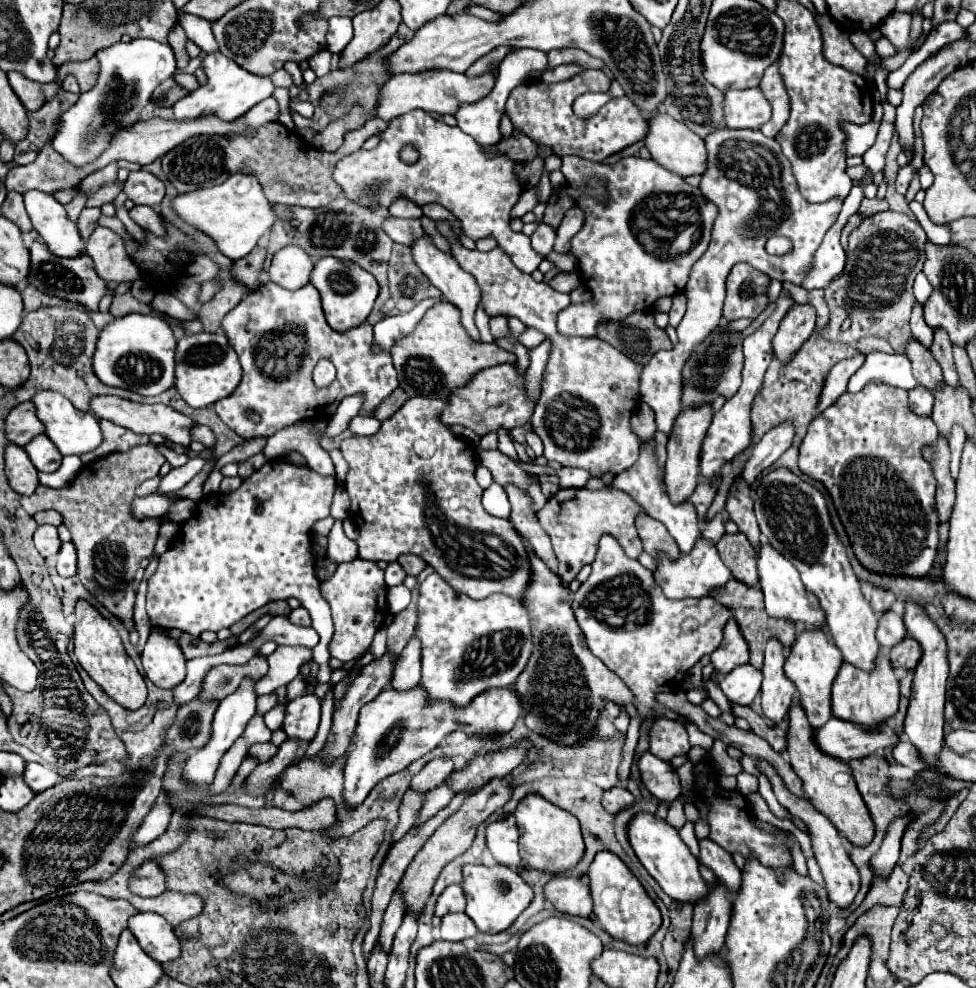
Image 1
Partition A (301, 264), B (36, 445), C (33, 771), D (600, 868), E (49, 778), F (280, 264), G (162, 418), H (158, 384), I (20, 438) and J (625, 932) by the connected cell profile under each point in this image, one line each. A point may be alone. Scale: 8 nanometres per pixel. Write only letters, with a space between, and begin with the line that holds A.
A F
B
C E
D J
G
H
I

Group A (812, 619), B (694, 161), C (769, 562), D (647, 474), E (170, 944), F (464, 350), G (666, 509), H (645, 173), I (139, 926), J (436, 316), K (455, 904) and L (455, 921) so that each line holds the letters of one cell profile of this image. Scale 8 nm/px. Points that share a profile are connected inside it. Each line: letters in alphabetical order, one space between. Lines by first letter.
A C
B
D G
E I
F J
H
K
L

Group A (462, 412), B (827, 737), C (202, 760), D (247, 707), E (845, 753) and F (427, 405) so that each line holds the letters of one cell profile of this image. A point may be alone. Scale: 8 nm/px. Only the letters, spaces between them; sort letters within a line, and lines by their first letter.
A
B E
C D
F

